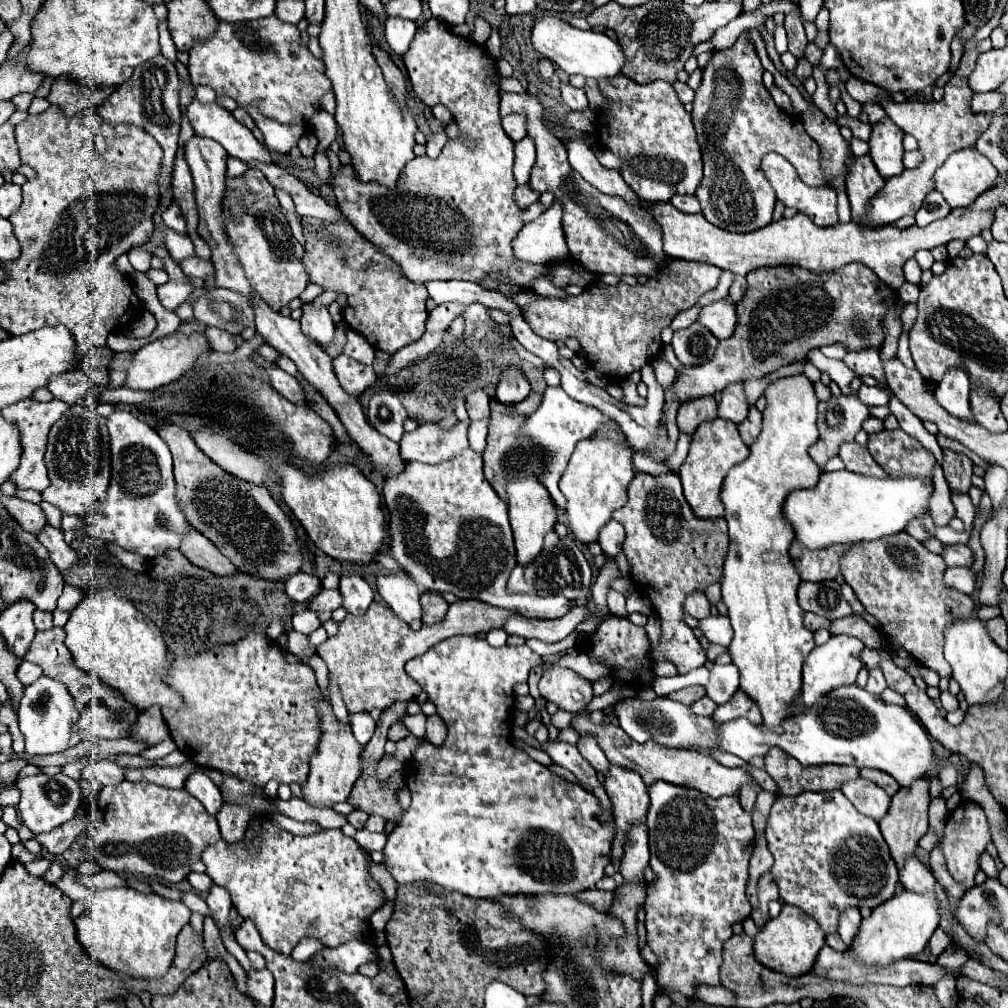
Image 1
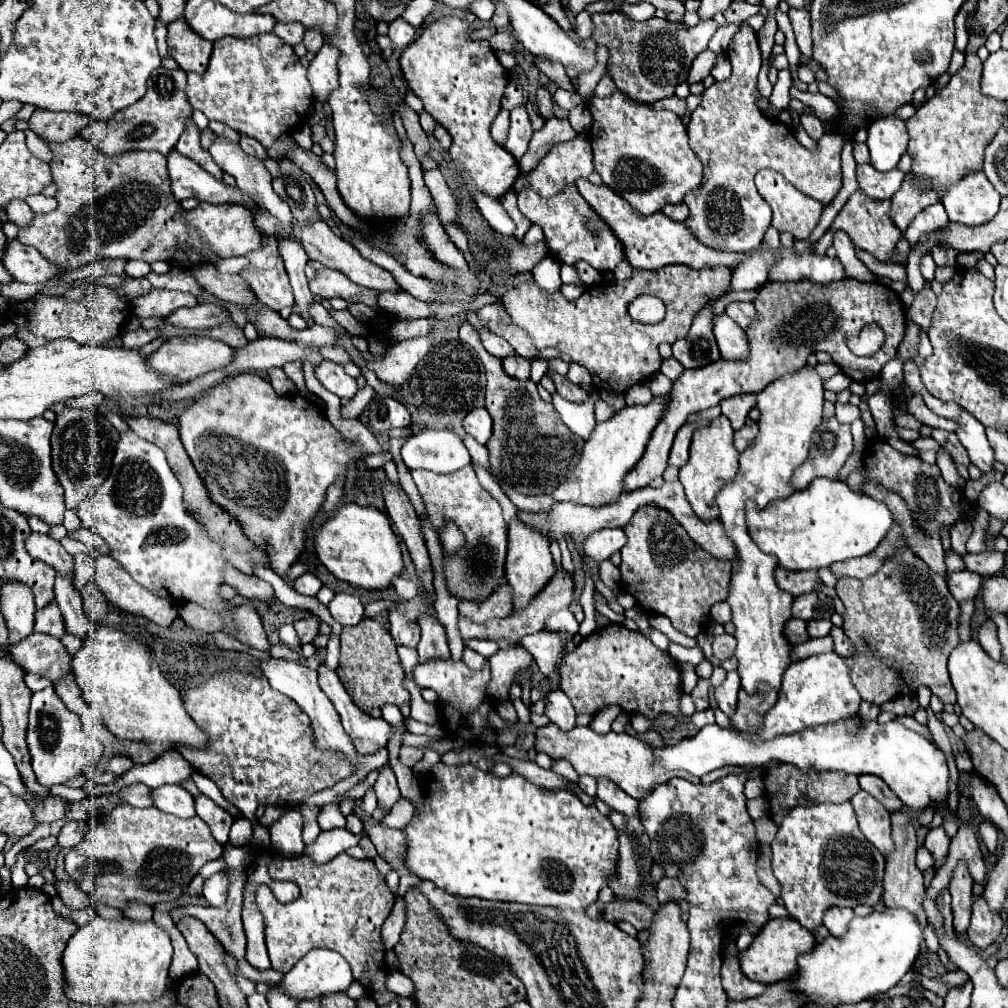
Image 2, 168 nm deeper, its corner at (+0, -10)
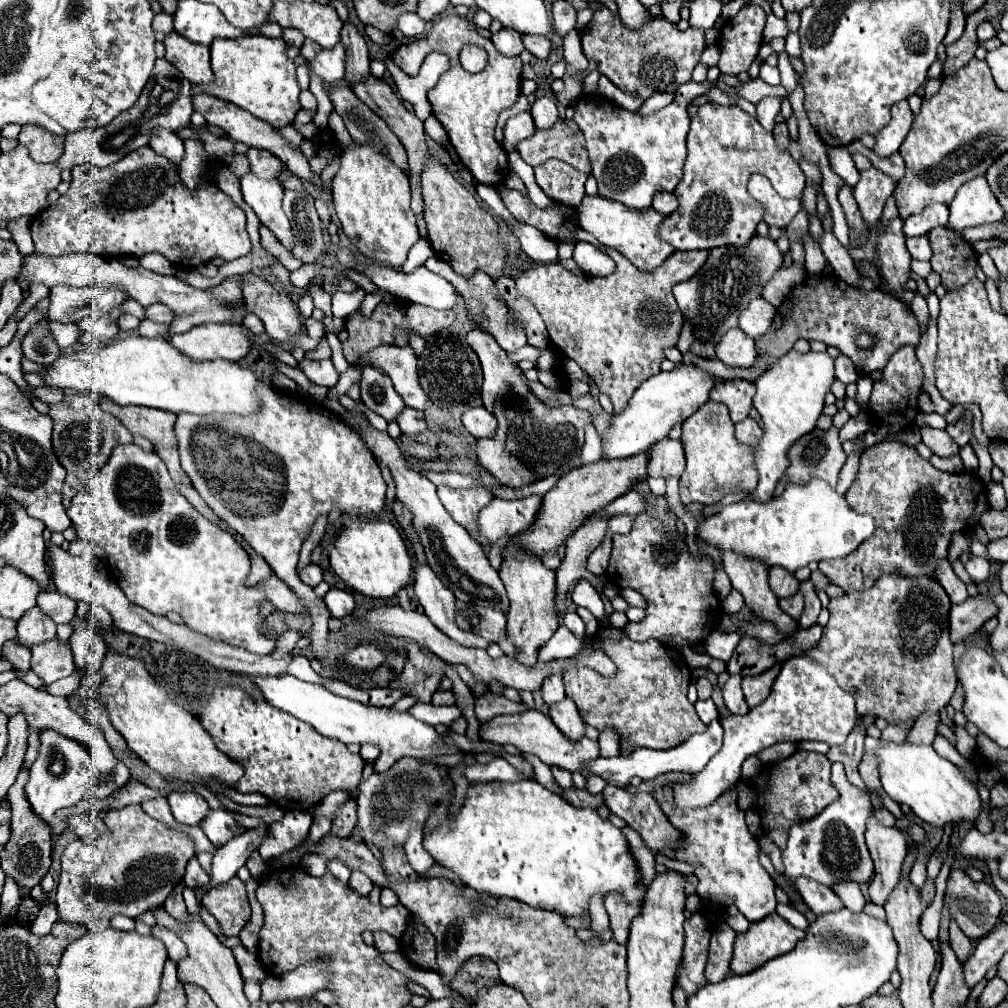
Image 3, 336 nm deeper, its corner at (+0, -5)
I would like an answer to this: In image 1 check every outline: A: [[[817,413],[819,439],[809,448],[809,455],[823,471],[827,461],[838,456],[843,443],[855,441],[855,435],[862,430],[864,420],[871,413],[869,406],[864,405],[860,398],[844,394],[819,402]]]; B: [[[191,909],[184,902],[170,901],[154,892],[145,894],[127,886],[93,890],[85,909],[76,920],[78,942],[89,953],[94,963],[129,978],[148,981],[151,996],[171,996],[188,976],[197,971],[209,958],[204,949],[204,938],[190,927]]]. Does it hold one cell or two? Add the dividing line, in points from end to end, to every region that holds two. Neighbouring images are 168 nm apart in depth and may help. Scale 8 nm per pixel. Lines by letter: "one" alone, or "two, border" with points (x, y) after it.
A: one
B: two, border (188, 924), (176, 936), (174, 956), (169, 964), (169, 968), (159, 978), (151, 980)

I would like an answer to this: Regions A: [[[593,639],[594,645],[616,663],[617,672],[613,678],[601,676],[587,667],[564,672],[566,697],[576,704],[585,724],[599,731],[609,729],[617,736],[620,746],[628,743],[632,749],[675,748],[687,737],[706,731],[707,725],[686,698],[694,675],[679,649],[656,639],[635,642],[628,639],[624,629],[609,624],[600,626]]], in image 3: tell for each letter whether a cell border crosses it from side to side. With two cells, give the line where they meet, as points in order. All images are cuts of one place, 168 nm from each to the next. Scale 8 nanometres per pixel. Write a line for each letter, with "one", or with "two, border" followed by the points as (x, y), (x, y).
A: one

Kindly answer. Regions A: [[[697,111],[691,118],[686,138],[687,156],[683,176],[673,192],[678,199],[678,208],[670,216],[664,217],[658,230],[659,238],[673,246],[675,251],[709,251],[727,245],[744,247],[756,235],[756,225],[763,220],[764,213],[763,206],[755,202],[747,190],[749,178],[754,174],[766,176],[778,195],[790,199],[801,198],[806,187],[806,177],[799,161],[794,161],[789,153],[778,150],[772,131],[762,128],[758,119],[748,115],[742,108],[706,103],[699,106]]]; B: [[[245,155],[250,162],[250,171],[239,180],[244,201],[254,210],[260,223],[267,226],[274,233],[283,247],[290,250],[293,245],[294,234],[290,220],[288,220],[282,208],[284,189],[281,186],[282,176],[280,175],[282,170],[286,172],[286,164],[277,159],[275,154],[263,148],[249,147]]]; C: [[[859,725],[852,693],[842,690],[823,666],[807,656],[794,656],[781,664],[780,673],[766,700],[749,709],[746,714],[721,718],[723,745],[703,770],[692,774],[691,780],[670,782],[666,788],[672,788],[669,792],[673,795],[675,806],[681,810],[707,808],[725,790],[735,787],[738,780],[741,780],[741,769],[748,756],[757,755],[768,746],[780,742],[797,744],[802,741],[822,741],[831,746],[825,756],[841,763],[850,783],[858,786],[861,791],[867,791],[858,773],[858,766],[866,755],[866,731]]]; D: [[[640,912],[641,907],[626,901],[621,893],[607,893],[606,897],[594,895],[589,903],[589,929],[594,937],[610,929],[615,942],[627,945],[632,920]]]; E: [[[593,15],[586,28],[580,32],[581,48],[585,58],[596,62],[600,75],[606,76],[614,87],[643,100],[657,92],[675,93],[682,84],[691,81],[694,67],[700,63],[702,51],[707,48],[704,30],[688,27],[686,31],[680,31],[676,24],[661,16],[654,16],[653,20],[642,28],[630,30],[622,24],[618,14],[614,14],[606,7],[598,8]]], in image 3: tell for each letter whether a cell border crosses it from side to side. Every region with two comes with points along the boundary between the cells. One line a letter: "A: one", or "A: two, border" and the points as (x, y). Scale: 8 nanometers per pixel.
A: one
B: two, border (250, 171), (264, 179), (280, 180)
C: two, border (858, 721), (844, 741), (831, 746)
D: two, border (605, 897), (604, 908), (608, 916), (609, 928)
E: one

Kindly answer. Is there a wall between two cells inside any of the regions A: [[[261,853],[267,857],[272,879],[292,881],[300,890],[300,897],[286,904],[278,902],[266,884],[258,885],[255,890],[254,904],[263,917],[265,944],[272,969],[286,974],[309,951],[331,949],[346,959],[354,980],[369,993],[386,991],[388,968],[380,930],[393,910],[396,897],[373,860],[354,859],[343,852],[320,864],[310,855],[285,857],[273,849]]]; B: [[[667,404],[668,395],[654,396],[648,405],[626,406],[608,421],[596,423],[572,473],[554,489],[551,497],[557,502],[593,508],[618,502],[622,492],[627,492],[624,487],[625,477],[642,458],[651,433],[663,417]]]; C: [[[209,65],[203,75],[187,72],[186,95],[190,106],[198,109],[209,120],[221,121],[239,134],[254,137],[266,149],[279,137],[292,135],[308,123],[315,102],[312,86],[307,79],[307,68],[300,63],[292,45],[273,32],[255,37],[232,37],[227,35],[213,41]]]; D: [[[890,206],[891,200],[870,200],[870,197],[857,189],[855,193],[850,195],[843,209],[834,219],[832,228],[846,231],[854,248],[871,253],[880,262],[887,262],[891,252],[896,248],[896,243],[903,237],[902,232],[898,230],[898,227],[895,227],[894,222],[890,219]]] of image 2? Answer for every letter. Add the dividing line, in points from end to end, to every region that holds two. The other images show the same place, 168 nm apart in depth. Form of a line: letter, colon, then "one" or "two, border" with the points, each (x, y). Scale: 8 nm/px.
A: one
B: one
C: one
D: one

